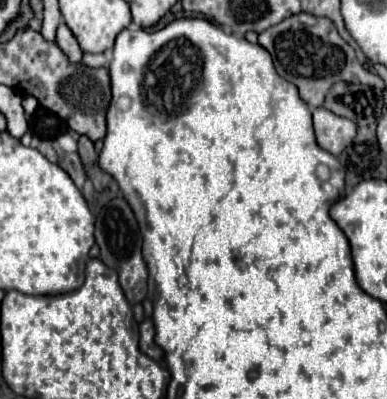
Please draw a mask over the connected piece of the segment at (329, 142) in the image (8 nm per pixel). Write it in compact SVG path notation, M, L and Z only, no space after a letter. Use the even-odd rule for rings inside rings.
M327 108L313 110L313 128L317 144L333 156L339 156L353 142L357 132L357 126L351 120L333 116L333 112L329 112Z

